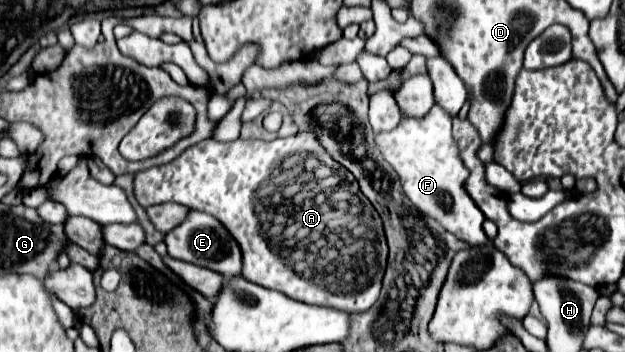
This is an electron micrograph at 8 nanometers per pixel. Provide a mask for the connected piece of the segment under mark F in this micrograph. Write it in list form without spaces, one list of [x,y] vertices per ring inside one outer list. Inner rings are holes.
[[[434,104],[424,118],[402,116],[394,130],[380,132],[374,140],[382,158],[396,170],[404,194],[424,216],[440,222],[440,226],[470,246],[490,242],[482,230],[484,214],[466,192],[464,182],[470,170],[466,170],[460,158],[458,144],[452,136],[452,116],[444,108]]]

